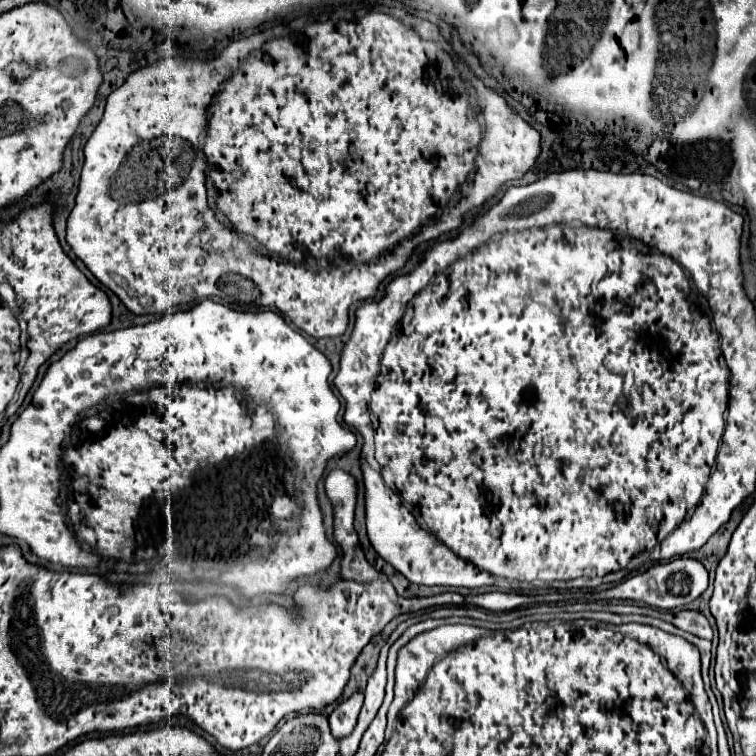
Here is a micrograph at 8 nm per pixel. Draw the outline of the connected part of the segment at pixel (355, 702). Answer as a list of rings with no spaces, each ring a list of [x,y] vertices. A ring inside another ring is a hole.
[[[355,693],[351,699],[343,701],[331,715],[329,715],[329,729],[335,739],[343,739],[353,733],[357,715],[363,705],[363,693]]]

